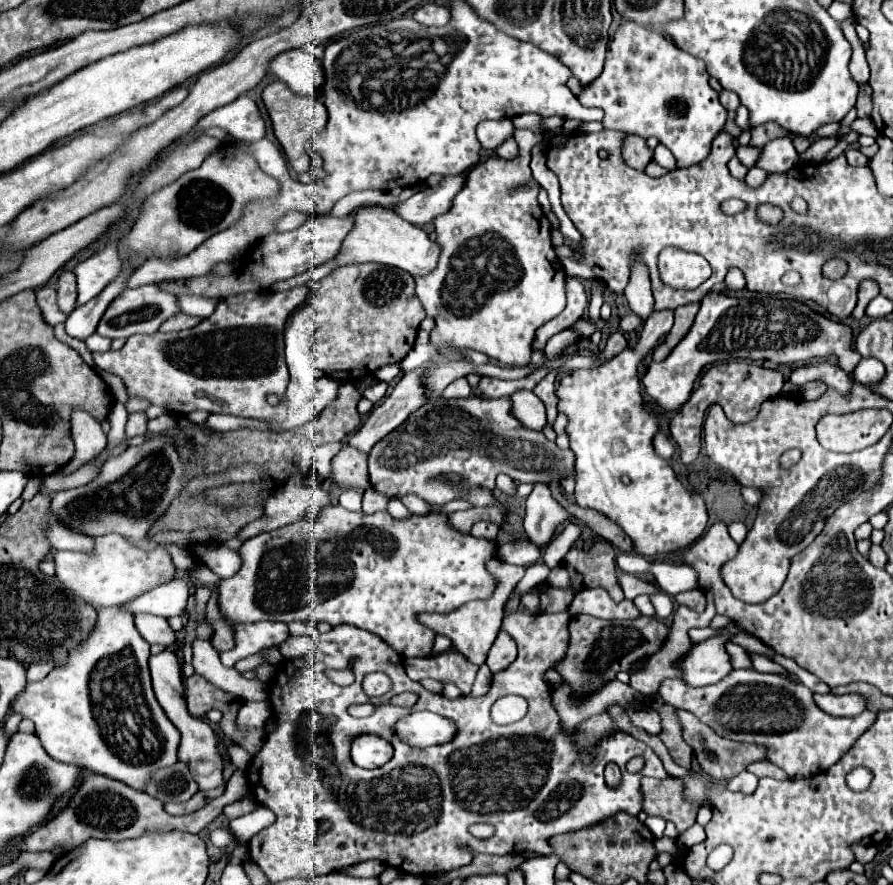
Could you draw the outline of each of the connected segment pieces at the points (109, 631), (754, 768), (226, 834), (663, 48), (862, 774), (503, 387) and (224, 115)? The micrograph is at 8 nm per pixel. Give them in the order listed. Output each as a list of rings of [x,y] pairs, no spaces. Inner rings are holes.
[[[127,603],[119,607],[99,607],[97,615],[97,625],[87,639],[87,645],[75,649],[67,659],[67,665],[53,669],[43,681],[29,683],[25,691],[17,695],[11,709],[35,723],[35,735],[41,739],[47,755],[55,761],[77,765],[91,773],[119,779],[137,791],[145,791],[153,771],[177,761],[179,731],[167,721],[167,715],[155,699],[147,667],[149,643],[139,637]]]
[[[768,760],[751,763],[747,767],[747,771],[756,775],[759,779],[765,777],[771,777],[777,780],[788,779],[788,775],[785,773],[785,771]]]
[[[215,829],[213,833],[211,833],[211,843],[215,845],[215,847],[227,847],[227,845],[231,845],[233,843],[233,835],[231,835],[231,831],[229,829]]]
[[[623,21],[619,25],[609,45],[603,73],[589,85],[583,85],[577,99],[583,107],[599,107],[605,111],[605,117],[601,119],[605,129],[639,135],[643,139],[655,137],[675,155],[679,169],[703,161],[711,151],[713,139],[723,131],[727,121],[727,111],[719,103],[719,93],[709,85],[709,73],[703,61],[675,47],[673,41],[663,33],[649,31],[635,21]]]
[[[865,766],[854,768],[847,776],[847,785],[856,792],[862,792],[868,788],[873,778],[872,772]]]
[[[539,369],[535,371],[531,377],[527,379],[517,379],[517,381],[503,381],[503,379],[495,379],[495,377],[481,377],[477,389],[473,391],[475,397],[487,397],[487,399],[497,399],[497,397],[511,397],[515,391],[519,389],[533,389],[551,369]]]
[[[241,95],[235,101],[217,107],[209,115],[205,115],[195,131],[205,131],[207,127],[221,127],[227,129],[229,135],[241,141],[259,141],[265,137],[265,123],[257,109],[257,105],[247,97]]]

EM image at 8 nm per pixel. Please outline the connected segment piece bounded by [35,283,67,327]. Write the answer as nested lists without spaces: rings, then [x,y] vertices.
[[[47,283],[45,287],[37,289],[35,295],[37,295],[37,305],[41,309],[41,315],[51,327],[55,327],[59,323],[65,323],[67,315],[63,311],[59,311],[59,307],[57,307],[57,295],[55,295],[55,287],[53,285]]]

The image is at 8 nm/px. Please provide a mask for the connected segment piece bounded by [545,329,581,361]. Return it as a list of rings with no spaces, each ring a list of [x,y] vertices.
[[[565,329],[565,331],[561,331],[561,333],[557,333],[555,337],[551,337],[549,341],[547,341],[547,347],[545,347],[545,357],[549,359],[549,361],[555,361],[555,359],[561,359],[563,357],[563,349],[565,347],[569,347],[569,343],[579,343],[581,341],[581,337],[579,337],[579,333],[575,333],[573,329]]]

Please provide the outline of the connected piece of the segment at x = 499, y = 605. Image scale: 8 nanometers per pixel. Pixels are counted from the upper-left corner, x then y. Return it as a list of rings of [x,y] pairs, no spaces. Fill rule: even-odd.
[[[491,557],[487,561],[487,571],[491,571],[495,575],[495,579],[499,581],[499,587],[495,589],[491,601],[475,601],[475,603],[465,603],[461,605],[459,609],[451,611],[451,613],[421,613],[417,619],[435,629],[435,633],[439,635],[447,635],[451,637],[453,645],[459,649],[459,653],[463,653],[471,663],[475,665],[483,665],[485,659],[487,659],[487,651],[489,647],[493,645],[495,637],[497,637],[497,631],[501,627],[501,621],[503,621],[503,607],[509,599],[509,595],[513,593],[515,585],[521,581],[521,577],[525,575],[525,567],[519,567],[519,565],[511,565],[511,563],[505,563],[497,557]]]

